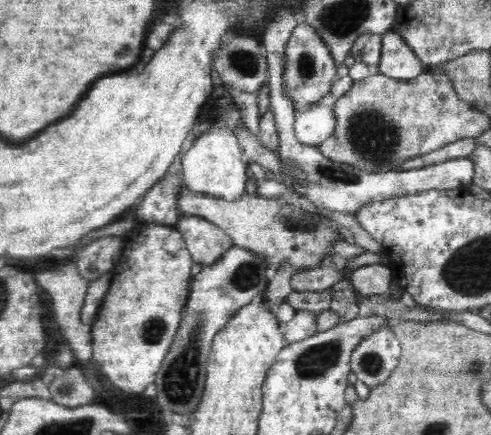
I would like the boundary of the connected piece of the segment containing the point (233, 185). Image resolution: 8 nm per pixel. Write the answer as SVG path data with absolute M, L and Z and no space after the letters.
M223 122L213 124L210 131L195 140L187 152L181 154L184 187L191 193L211 195L227 203L239 201L246 194L248 161L242 155L237 134Z

